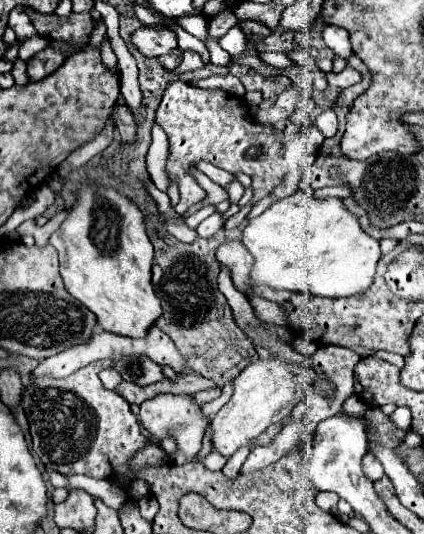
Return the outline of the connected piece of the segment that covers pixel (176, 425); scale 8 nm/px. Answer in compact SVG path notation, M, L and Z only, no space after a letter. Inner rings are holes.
M159 394L151 400L145 400L141 404L139 420L145 426L145 430L151 434L151 438L163 440L173 436L177 440L178 451L174 453L174 462L177 465L194 460L197 452L201 450L201 442L209 426L209 418L203 414L203 408L191 396L177 396L177 394Z

